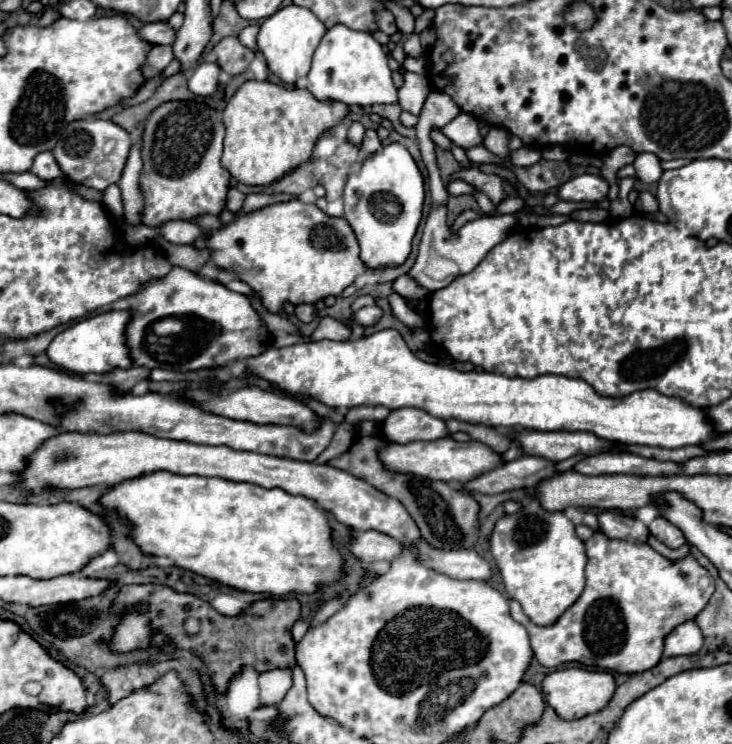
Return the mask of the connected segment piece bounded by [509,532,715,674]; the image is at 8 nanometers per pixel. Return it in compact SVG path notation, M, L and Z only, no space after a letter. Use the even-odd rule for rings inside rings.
M597 532L587 542L587 584L583 594L577 598L573 606L569 606L553 624L549 626L537 626L533 624L521 610L517 600L509 600L511 604L511 616L521 622L529 636L531 636L531 648L535 654L535 660L547 668L555 668L565 662L581 662L581 664L595 664L599 668L607 668L609 672L621 672L621 674L637 674L645 672L663 656L663 640L665 636L679 624L693 620L709 602L715 582L713 576L691 556L687 554L681 560L669 560L655 552L645 542L627 542L627 540L611 540L603 532Z

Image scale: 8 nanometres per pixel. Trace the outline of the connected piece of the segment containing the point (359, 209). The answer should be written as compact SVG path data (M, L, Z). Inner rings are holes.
M393 142L361 162L359 174L349 174L345 192L345 220L351 224L359 246L361 260L367 268L397 266L411 252L411 240L423 216L425 186L423 176L405 146Z

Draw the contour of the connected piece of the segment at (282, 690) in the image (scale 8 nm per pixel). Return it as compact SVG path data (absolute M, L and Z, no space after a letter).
M277 668L263 672L259 678L259 702L261 706L275 706L281 702L281 698L287 694L291 688L293 678L291 678L291 668Z

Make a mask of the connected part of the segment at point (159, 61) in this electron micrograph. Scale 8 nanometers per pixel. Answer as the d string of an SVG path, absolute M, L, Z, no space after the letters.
M153 46L151 52L147 54L147 62L143 66L147 80L151 80L155 74L159 74L171 60L173 60L173 48L171 46Z

